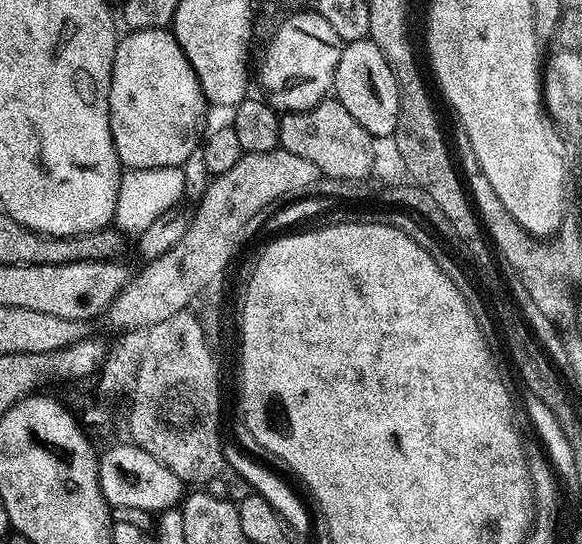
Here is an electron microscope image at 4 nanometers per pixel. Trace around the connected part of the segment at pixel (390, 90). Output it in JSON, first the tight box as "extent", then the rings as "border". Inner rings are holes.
{"extent":[332,38,399,138],"border":[[[370,38],[343,46],[332,86],[335,98],[373,138],[393,136],[399,111],[399,88],[383,53]]]}

